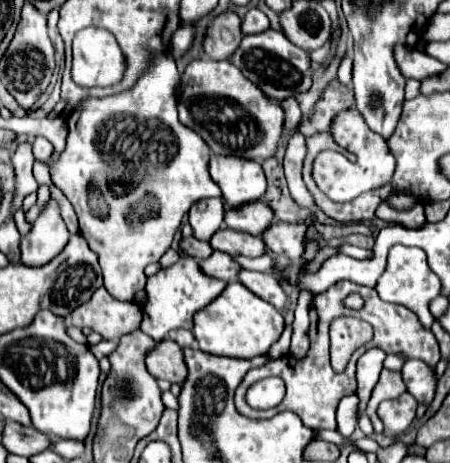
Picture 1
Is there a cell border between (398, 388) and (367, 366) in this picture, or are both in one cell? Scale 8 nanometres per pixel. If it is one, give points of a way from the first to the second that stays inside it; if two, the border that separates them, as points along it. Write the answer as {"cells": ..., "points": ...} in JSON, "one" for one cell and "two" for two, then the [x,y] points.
{"cells":"two","points":[[365,414],[365,410],[368,401],[370,400],[372,391],[374,390],[376,383],[378,383],[379,381],[380,373],[384,369]]}

